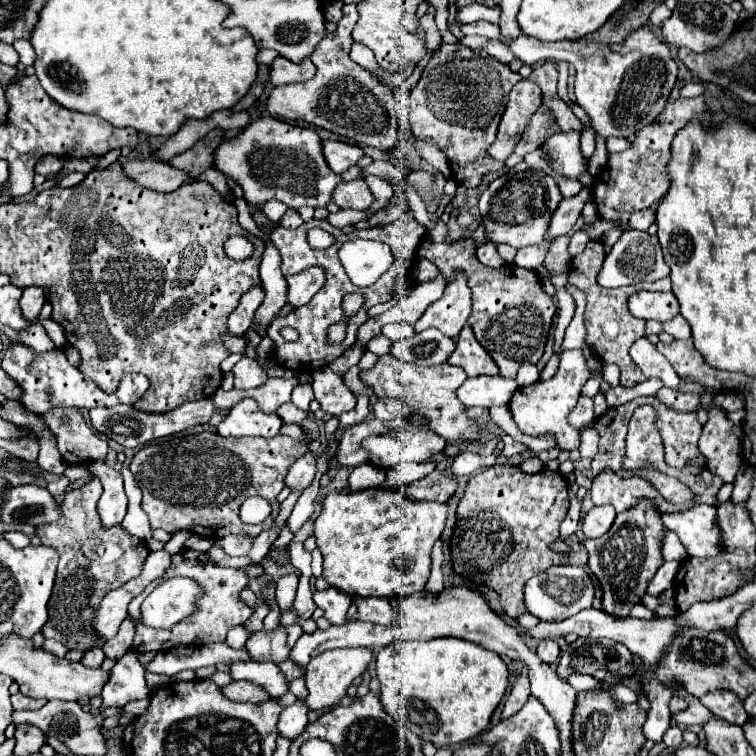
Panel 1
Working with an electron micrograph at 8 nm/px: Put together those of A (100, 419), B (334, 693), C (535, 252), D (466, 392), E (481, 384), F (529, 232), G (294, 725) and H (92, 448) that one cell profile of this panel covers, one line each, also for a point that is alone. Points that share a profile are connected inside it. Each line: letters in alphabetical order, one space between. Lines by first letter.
A
B
C
D E
F
G
H

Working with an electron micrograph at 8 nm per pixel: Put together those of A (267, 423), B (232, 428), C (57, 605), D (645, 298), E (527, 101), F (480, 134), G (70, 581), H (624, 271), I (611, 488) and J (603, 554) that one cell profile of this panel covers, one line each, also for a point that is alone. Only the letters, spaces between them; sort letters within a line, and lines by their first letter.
A B
C G
D
E
F
H
I
J

